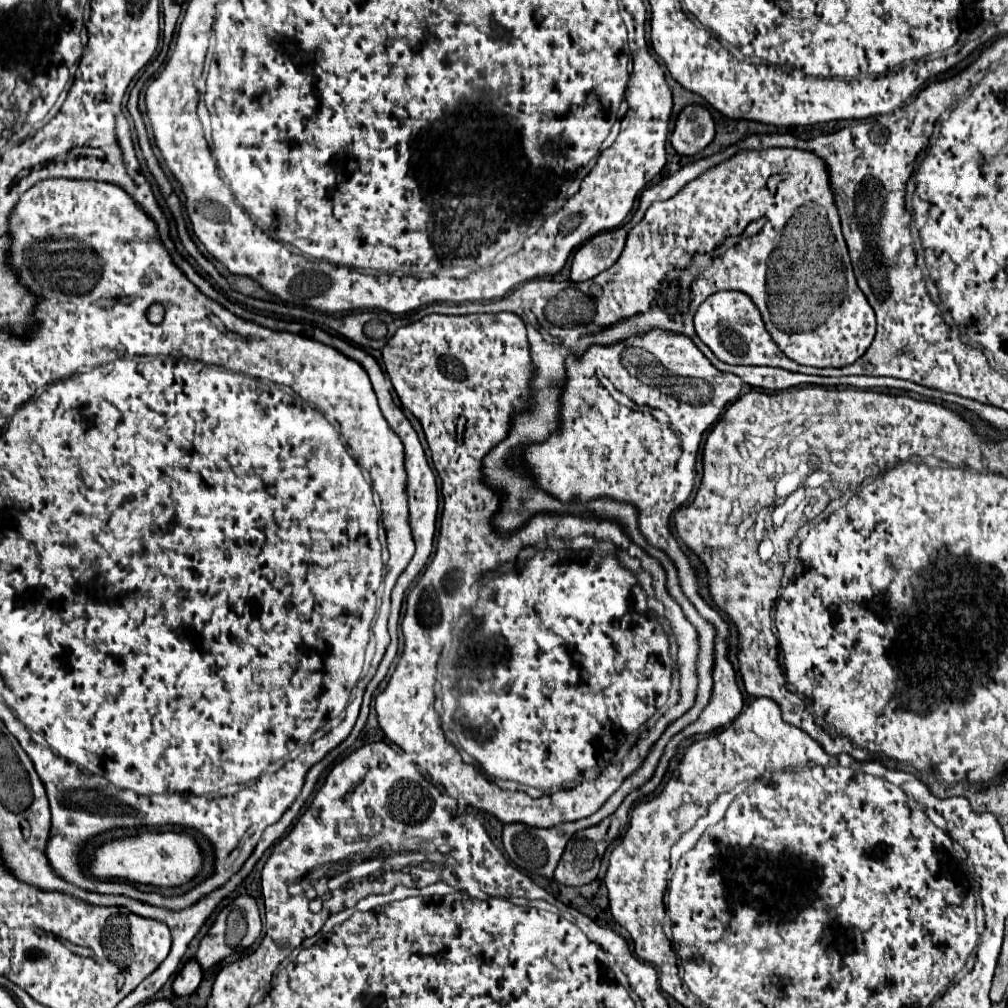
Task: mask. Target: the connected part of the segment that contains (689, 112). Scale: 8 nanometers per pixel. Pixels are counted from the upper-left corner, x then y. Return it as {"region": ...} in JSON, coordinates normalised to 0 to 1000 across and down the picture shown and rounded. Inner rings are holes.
{"region":[[[683,104],[673,114],[671,128],[665,136],[673,154],[687,156],[694,152],[708,138],[708,120],[704,112],[694,104]]]}

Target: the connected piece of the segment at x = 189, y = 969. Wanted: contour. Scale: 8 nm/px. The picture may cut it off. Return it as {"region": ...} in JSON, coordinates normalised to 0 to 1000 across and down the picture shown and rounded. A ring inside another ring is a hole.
{"region":[[[190,951],[190,953],[187,953],[187,955],[183,957],[183,961],[175,967],[175,971],[173,971],[173,975],[171,975],[171,983],[173,983],[173,987],[177,987],[177,989],[190,987],[190,985],[196,981],[198,973],[200,973],[200,961],[196,959],[194,951]]]}

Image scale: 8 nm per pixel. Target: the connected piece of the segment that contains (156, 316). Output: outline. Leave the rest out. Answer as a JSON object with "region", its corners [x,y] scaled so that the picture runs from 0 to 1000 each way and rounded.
{"region":[[[158,301],[151,302],[149,307],[145,309],[145,314],[147,314],[147,318],[153,320],[153,322],[161,320],[163,316],[163,305]]]}

